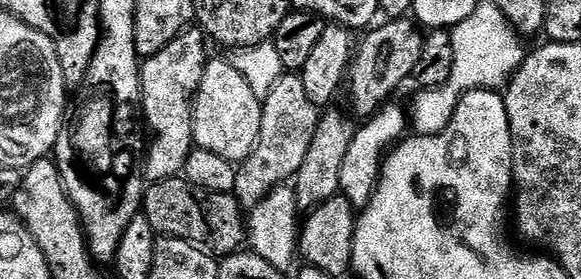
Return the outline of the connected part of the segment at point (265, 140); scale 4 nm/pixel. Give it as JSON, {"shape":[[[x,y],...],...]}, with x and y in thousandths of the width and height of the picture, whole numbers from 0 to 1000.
{"shape":[[[511,262],[487,265],[453,358],[451,384],[448,498],[441,534],[408,599],[404,677],[398,688],[422,749],[446,735],[446,720],[466,695],[472,670],[496,659],[515,620],[515,591],[522,591],[528,563],[552,416]]]}

